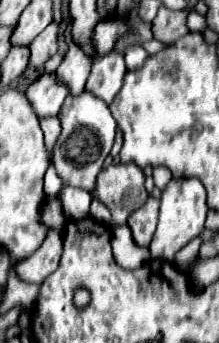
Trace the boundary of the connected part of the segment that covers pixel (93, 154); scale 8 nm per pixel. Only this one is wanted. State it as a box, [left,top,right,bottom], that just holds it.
[52,91,116,193]

